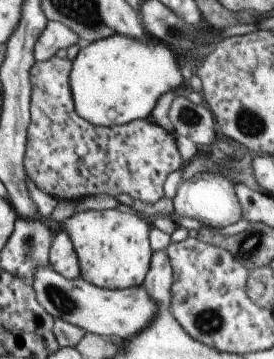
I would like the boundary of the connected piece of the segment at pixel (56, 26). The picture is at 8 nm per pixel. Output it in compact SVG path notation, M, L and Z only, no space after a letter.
M49 21L44 33L34 46L34 59L46 61L60 49L68 49L72 45L83 45L83 42L66 24Z

